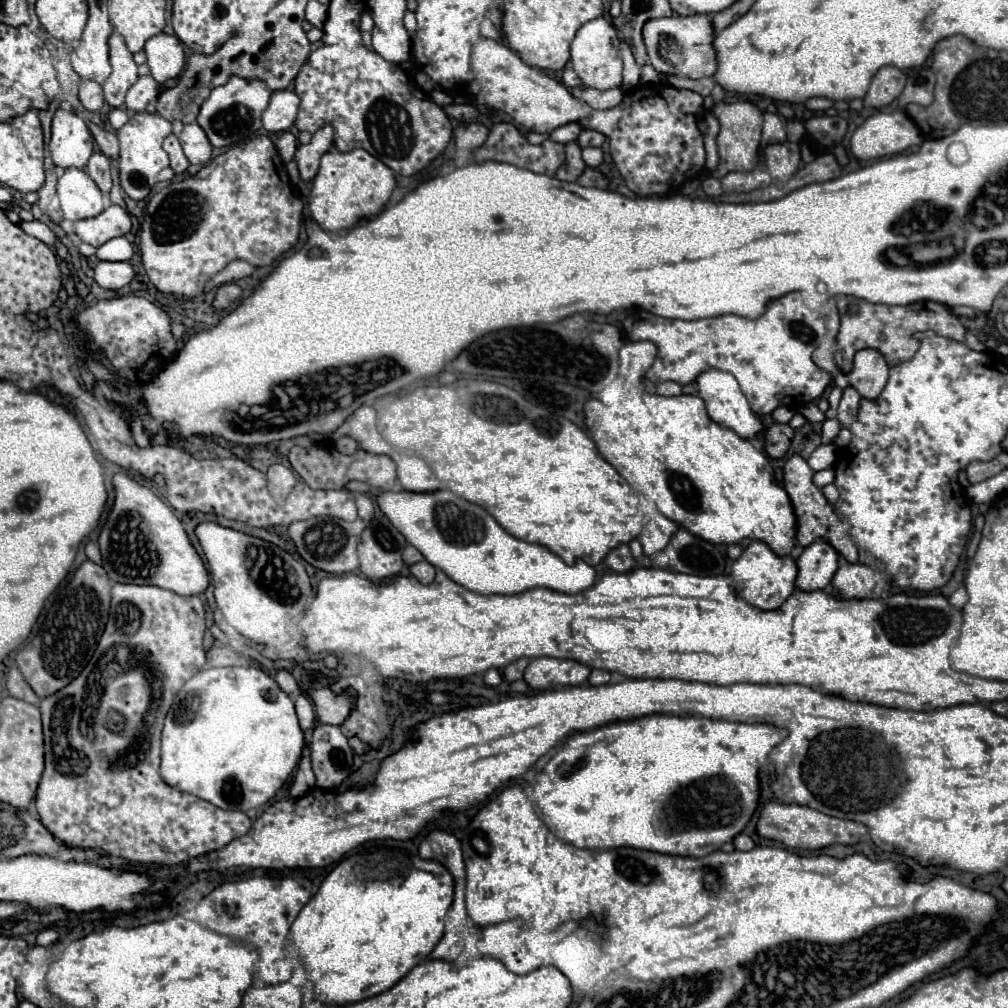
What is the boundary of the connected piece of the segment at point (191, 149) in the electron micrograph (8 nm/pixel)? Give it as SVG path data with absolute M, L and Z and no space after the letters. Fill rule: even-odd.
M186 124L180 134L182 150L190 164L206 164L212 158L212 144L208 142L204 130L198 124Z

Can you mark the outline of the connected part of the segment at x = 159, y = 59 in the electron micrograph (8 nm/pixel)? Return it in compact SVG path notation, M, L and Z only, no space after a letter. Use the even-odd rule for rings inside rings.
M158 34L144 46L146 60L152 72L152 78L158 84L164 84L166 80L178 78L184 70L186 56L184 46L176 36L170 34Z

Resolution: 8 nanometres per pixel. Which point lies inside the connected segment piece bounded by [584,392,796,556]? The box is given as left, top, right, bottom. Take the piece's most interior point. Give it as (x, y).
(702, 475)

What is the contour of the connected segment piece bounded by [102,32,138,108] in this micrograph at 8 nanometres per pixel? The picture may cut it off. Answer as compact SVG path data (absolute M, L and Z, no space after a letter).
M112 34L108 40L110 46L110 64L112 64L112 74L110 78L102 84L104 88L104 98L112 108L120 108L124 104L124 96L128 88L138 80L138 66L132 58L132 52L128 52L126 42L120 34Z

